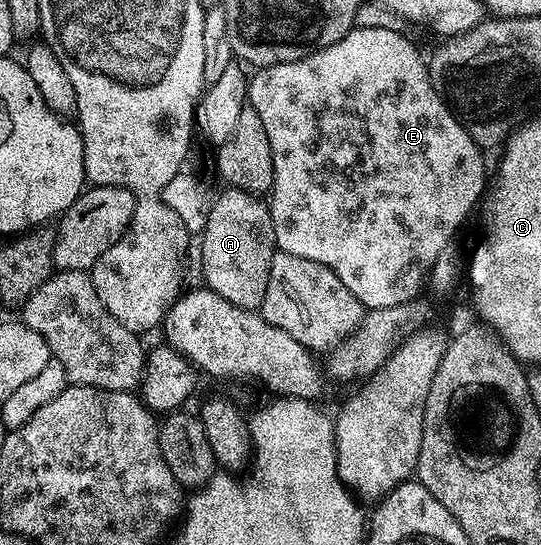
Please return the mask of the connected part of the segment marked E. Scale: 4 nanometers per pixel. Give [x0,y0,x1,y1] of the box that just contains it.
[246,27,489,310]

